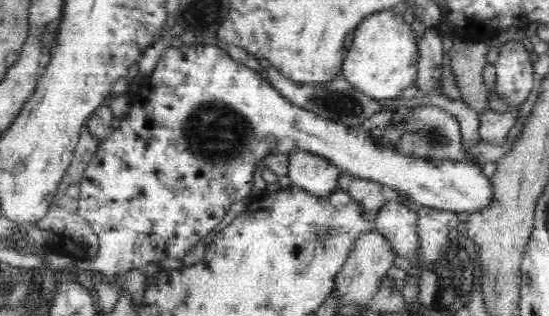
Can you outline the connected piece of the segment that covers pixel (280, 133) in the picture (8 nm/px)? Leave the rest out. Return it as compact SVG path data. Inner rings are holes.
M198 43L196 46L183 45L181 48L172 46L165 50L159 60L155 70L147 75L146 80L140 89L135 93L125 91L123 95L131 94L130 109L127 115L118 115L120 127L113 130L102 142L95 152L89 167L86 167L83 179L80 183L80 196L78 199L78 215L89 223L90 230L97 234L99 238L99 251L91 259L78 261L75 268L99 272L100 276L109 285L115 285L117 279L123 274L133 271L133 269L142 268L150 263L159 264L163 259L179 259L189 253L189 249L202 238L209 235L210 232L216 232L219 229L219 223L223 221L228 207L241 200L251 200L251 187L253 187L253 175L255 169L261 161L268 155L276 153L290 154L294 151L306 151L312 154L319 154L333 162L339 169L347 174L355 175L363 179L375 181L391 188L395 193L401 194L411 200L414 204L432 207L438 210L477 213L489 207L493 201L493 184L491 180L482 172L482 168L477 163L471 161L432 161L432 159L417 159L412 155L403 155L393 147L380 147L369 136L369 133L363 131L360 127L349 127L343 123L336 123L329 119L322 119L320 115L315 115L312 111L307 111L303 107L297 107L291 103L282 93L274 88L273 83L263 74L255 72L252 68L233 60L222 44L204 45Z

